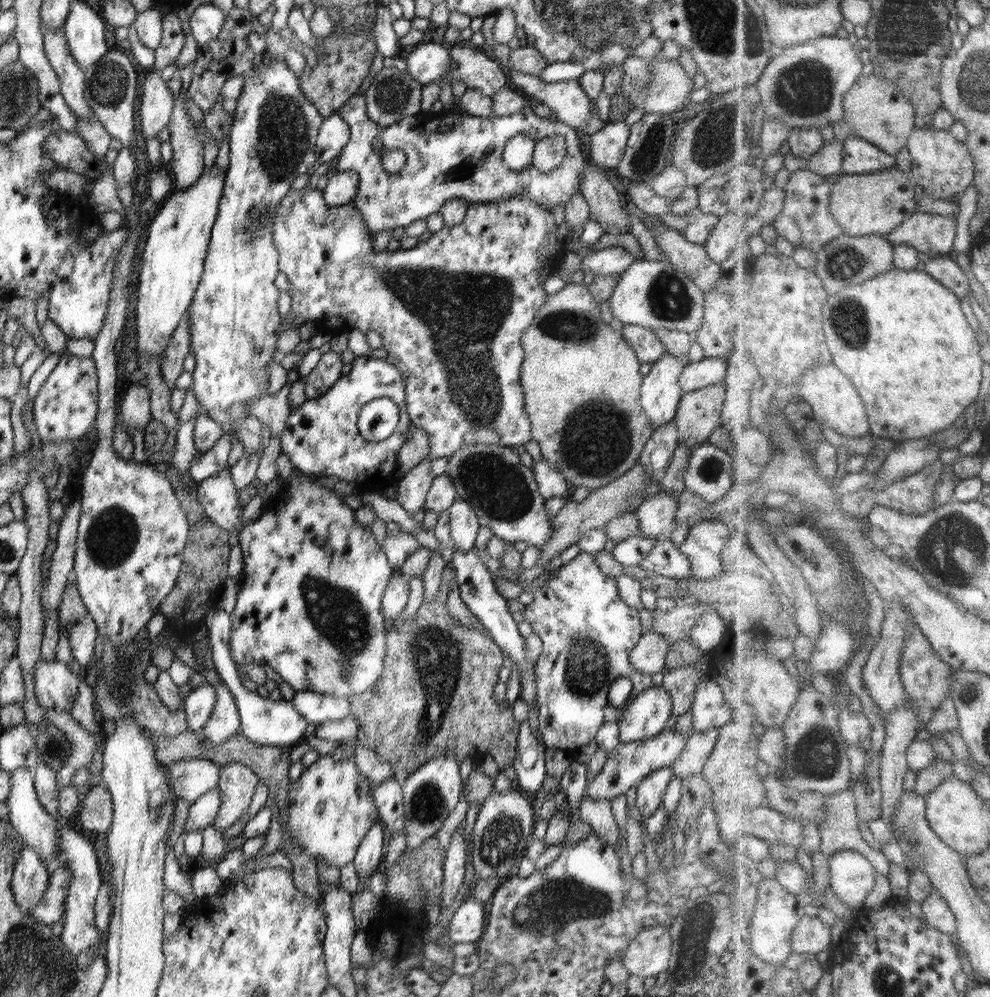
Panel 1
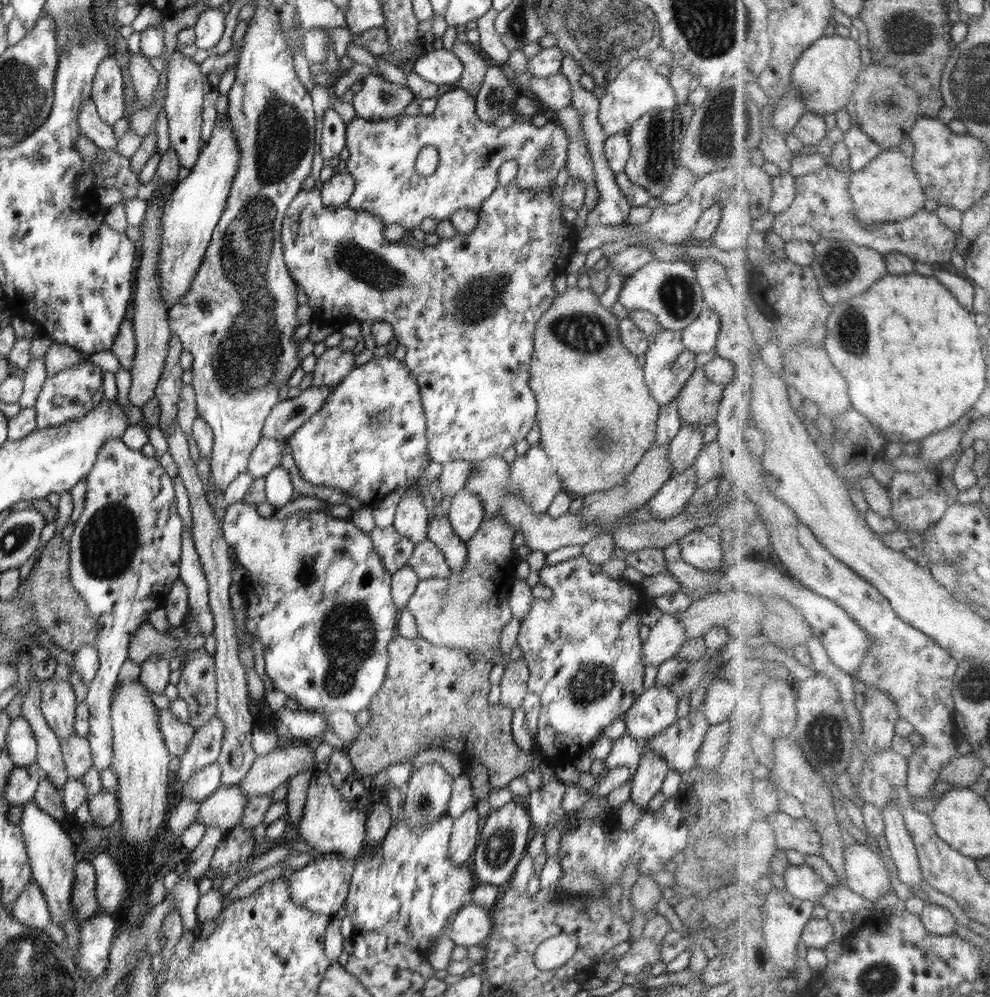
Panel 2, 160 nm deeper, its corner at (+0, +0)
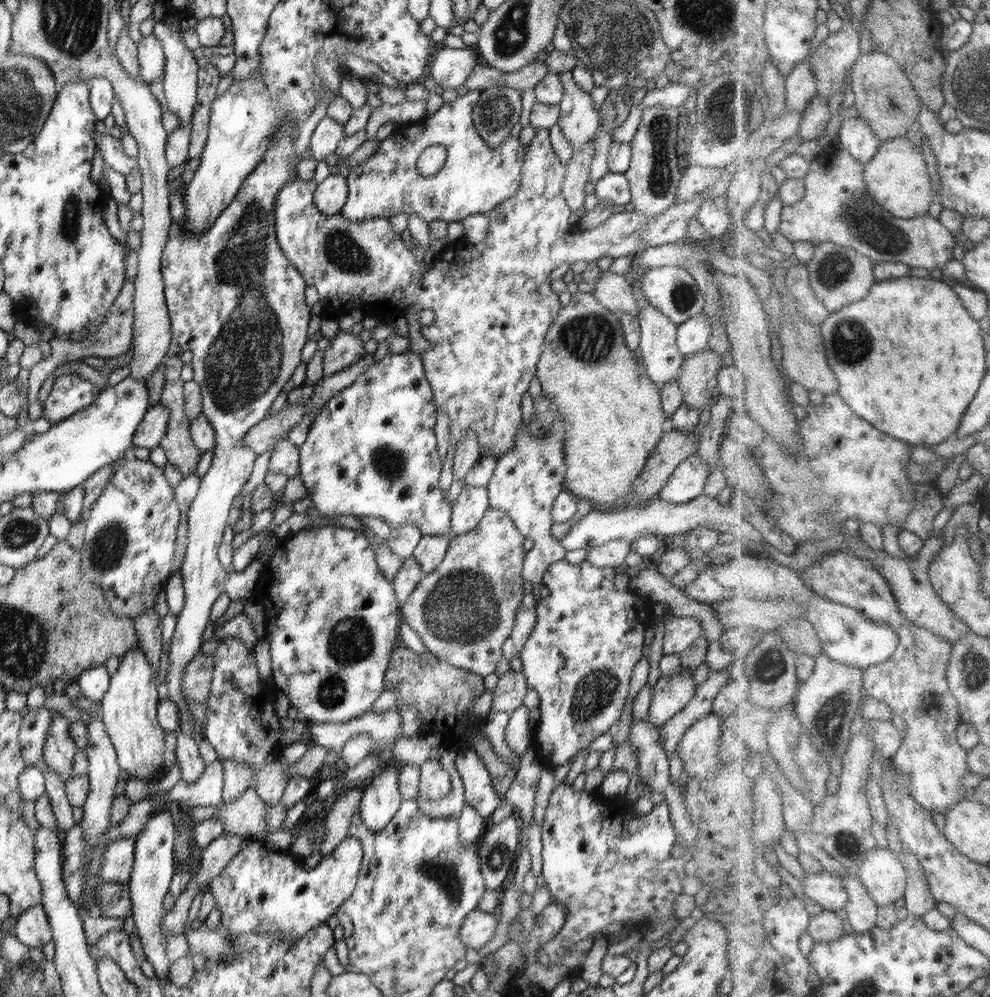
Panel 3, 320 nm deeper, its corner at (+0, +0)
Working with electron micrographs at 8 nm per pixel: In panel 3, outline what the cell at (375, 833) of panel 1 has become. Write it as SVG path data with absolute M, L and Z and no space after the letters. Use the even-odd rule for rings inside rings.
M392 765L378 772L359 806L362 820L370 830L382 830L397 813L404 796L399 789L399 770Z

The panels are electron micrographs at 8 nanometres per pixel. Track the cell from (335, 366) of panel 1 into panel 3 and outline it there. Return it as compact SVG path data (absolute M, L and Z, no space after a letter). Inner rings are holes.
M350 330L339 331L331 340L331 345L323 352L323 371L325 376L346 368L365 357L365 337L352 334Z

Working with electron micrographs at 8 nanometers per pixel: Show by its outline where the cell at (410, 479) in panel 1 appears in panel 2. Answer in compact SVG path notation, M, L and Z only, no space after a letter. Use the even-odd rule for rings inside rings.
M415 489L404 493L398 503L393 527L402 536L407 536L410 542L420 544L427 539L428 508L424 506L422 492Z

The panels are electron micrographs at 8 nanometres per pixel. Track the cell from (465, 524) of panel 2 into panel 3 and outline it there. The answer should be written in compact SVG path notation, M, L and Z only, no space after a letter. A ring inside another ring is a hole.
M464 485L451 510L451 528L454 534L474 530L491 513L487 488Z

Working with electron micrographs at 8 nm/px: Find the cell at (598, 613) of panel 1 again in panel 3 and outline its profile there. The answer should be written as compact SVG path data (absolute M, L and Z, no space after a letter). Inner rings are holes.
M561 560L560 562L550 564L544 573L542 587L550 590L550 596L542 598L537 602L536 627L534 627L534 631L532 631L528 640L526 640L526 644L524 644L524 648L522 648L519 655L520 659L522 659L522 675L526 677L527 686L534 688L540 699L538 706L540 719L534 727L534 747L538 751L538 758L540 758L544 766L565 765L581 749L586 749L597 737L605 734L612 726L616 725L627 699L629 682L632 680L634 666L643 659L642 647L645 646L644 633L646 631L646 620L648 620L648 616L646 616L646 602L628 589L624 591L616 590L614 576L616 576L614 568L596 568L587 560L580 564L570 564L566 560Z

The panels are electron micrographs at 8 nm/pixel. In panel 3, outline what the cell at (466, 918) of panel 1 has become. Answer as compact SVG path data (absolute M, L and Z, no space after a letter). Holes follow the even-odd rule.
M477 908L463 920L459 930L460 940L468 948L478 951L492 940L497 922L494 913L488 914Z

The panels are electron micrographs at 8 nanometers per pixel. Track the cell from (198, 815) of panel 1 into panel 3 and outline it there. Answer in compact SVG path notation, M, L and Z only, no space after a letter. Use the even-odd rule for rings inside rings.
M251 786L232 802L222 802L212 819L222 821L226 833L264 842L269 834L266 812L268 805Z

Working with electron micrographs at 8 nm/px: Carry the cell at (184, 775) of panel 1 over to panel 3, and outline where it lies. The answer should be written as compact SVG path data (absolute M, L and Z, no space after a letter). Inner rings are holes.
M220 760L205 765L202 776L196 782L180 781L165 792L168 800L179 801L183 808L189 805L220 805L223 800L223 764Z

